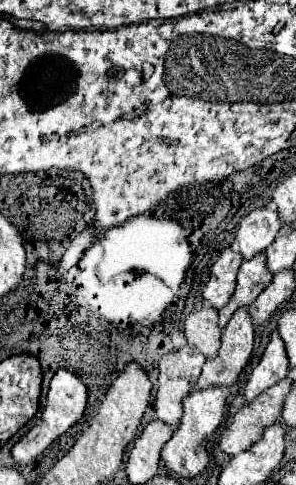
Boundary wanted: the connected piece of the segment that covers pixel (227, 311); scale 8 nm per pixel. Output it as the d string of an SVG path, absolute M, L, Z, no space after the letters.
M257 254L257 258L251 258L249 262L241 264L239 274L237 274L237 290L231 296L229 304L219 310L219 328L221 330L227 326L227 322L231 320L231 316L237 308L249 306L271 282L273 274L269 274L265 260L267 260L265 254Z

